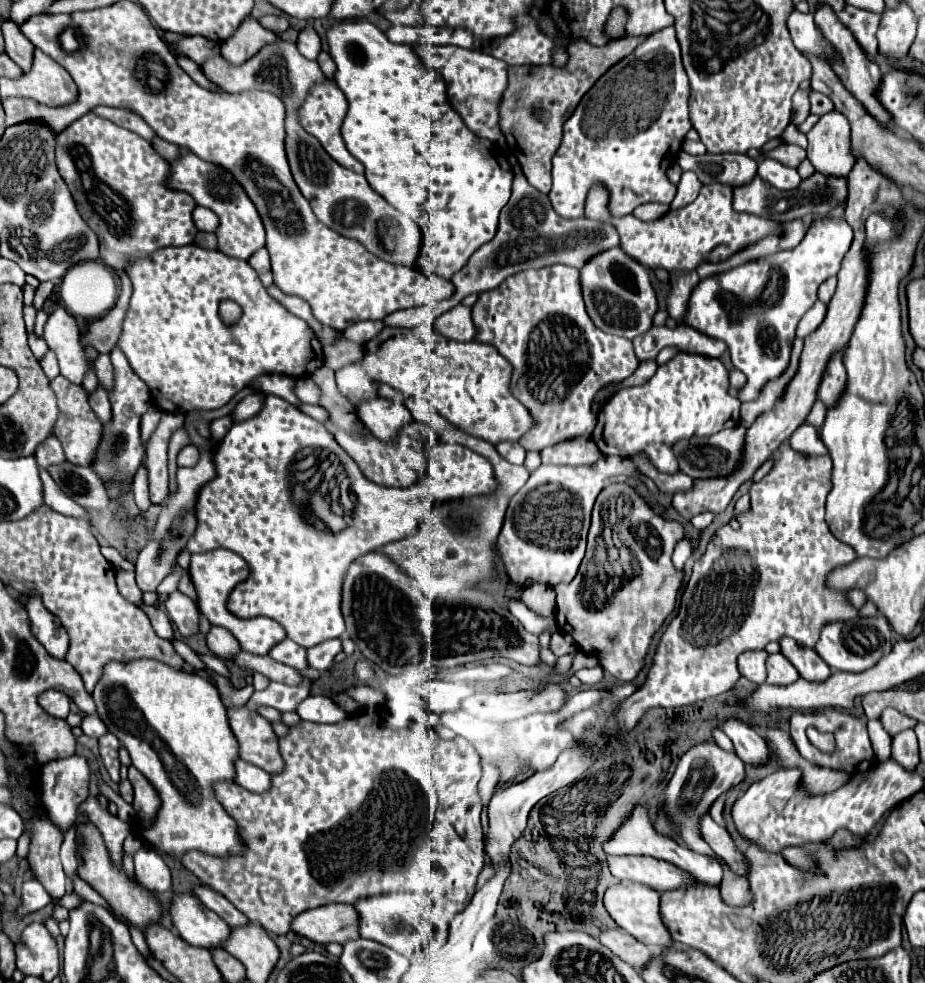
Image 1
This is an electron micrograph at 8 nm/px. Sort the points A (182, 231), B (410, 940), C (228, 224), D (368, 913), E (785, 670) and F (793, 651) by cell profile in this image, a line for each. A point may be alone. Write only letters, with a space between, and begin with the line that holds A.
A
B D
C
E
F

